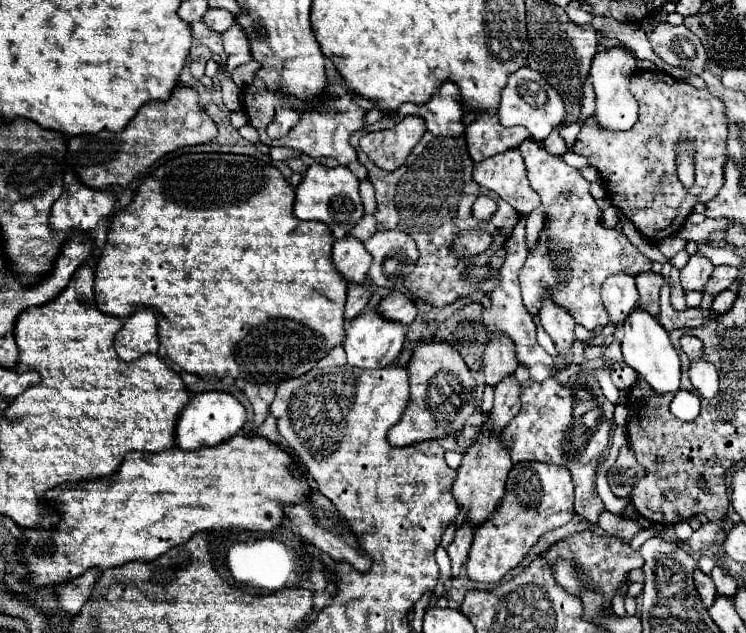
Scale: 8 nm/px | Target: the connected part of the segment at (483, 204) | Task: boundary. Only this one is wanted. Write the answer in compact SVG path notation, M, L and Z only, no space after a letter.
M479 197L477 201L475 201L475 205L473 205L473 217L477 219L477 221L489 221L489 217L491 217L491 213L497 209L497 205L495 205L495 201L493 199L489 199L489 197Z

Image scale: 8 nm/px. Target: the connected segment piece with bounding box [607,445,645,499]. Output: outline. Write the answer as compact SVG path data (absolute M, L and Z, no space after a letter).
M629 445L621 447L615 465L613 465L613 467L609 469L609 473L607 473L609 487L611 487L613 495L615 495L615 497L621 497L621 499L629 499L633 487L635 487L637 481L643 477L643 471L645 471L645 469L641 469L641 465L637 463L631 447L629 447Z

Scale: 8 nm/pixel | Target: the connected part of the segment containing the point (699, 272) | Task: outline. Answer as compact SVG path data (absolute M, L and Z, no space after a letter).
M695 253L689 259L689 263L681 269L681 287L683 287L683 291L701 291L703 293L713 269L715 267L713 267L713 263L709 263L709 259Z

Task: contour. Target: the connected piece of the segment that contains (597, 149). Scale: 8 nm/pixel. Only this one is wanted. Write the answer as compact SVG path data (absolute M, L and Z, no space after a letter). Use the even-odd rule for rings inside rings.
M639 71L631 77L631 93L639 103L639 121L633 129L625 133L605 133L603 129L597 129L593 125L593 117L585 121L579 139L575 143L575 153L589 159L589 165L593 165L609 195L611 201L631 219L633 225L637 225L639 233L645 235L649 241L661 241L665 237L675 235L687 217L691 215L695 203L707 203L715 197L717 189L723 185L723 167L725 167L725 141L727 141L727 125L723 115L723 105L717 101L707 89L695 89L685 81L673 79L665 73L657 71ZM689 139L695 143L697 159L695 159L695 183L693 187L683 187L677 179L675 171L675 143Z

